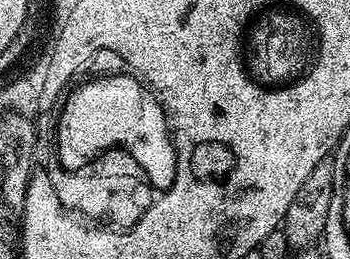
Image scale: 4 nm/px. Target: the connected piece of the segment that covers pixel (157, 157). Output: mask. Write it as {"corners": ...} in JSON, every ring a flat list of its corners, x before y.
{"corners":[[126,74,127,76,109,76,107,78,99,78,93,80,81,87,79,87,71,96,66,97,66,104,61,112,59,118,59,124,57,126,57,153,55,158,59,161,59,164,63,169,67,169,70,172,80,169,84,164,88,164,93,157,98,156,100,152,107,151,110,148,123,148,131,157,137,162,139,166,146,172,146,176,150,178,150,182,154,189,164,192,167,191,169,186,176,180,176,150,174,146,174,139,172,133,167,127,166,116,163,112,163,108,159,104,159,100,143,82,137,79,134,75]]}

